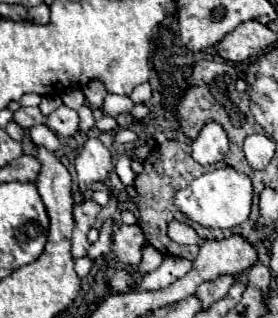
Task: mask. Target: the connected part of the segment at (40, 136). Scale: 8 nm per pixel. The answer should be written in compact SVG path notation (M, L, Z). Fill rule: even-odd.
M44 124L30 128L30 138L32 138L32 142L42 144L42 146L46 146L46 148L52 150L52 152L56 152L56 150L60 148L58 136L56 136L48 126L44 126Z

